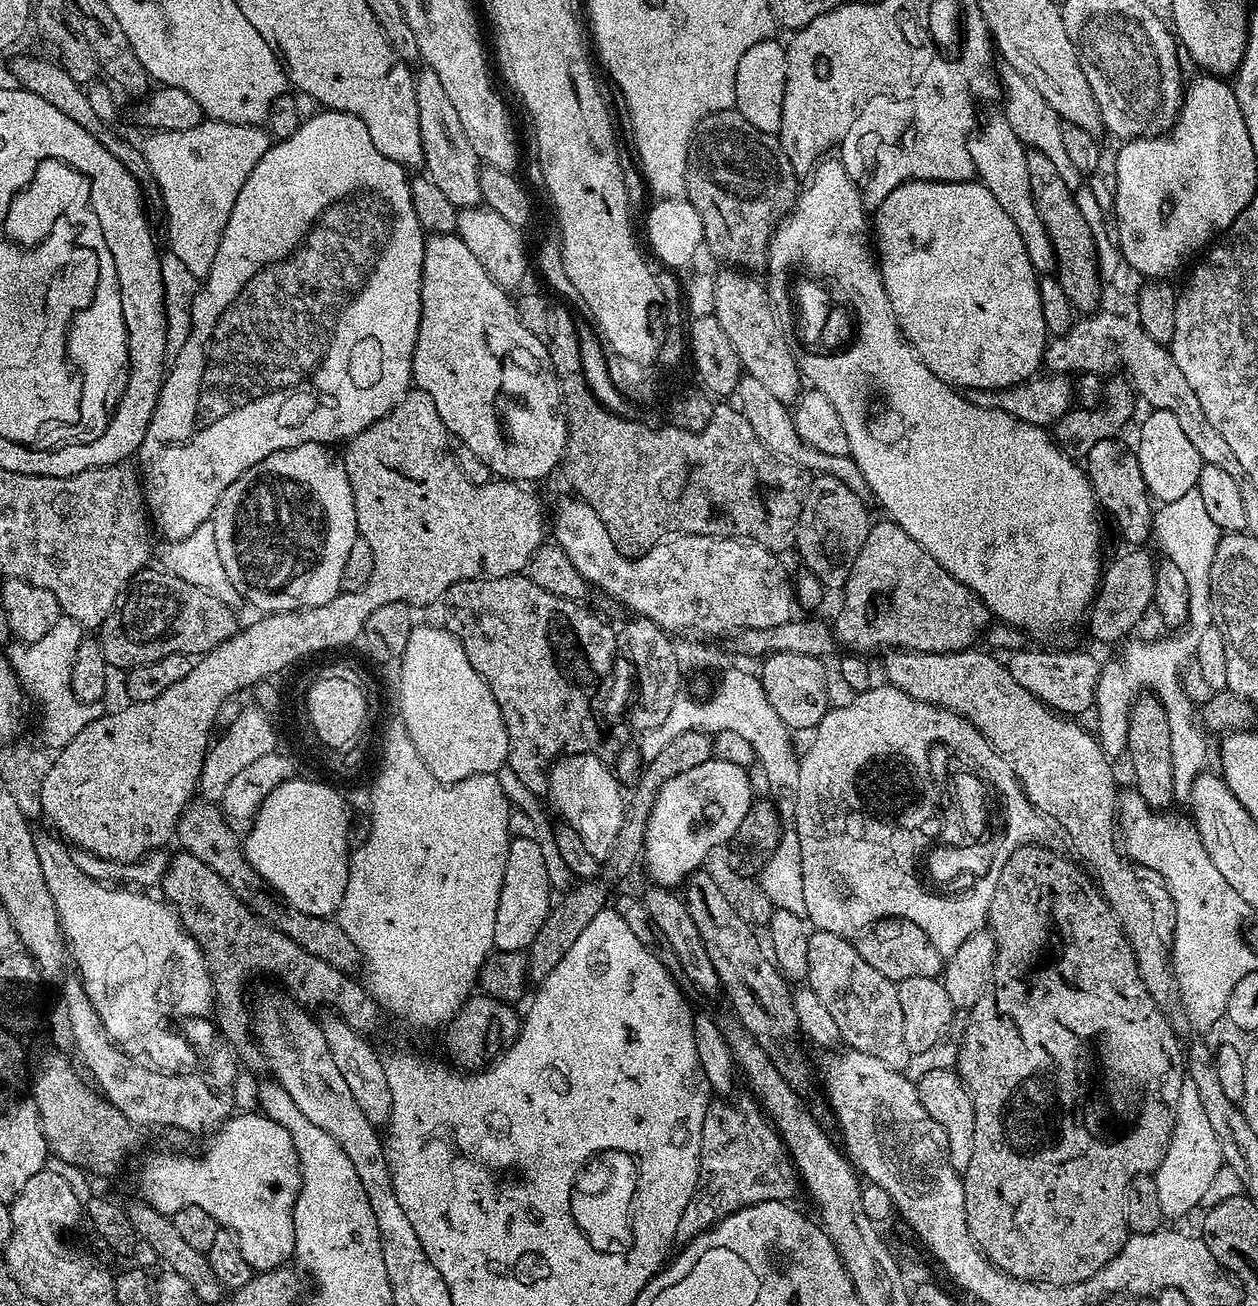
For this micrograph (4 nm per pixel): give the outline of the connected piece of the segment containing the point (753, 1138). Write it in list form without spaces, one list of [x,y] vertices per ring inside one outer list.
[[[716,1098],[711,1101],[706,1110],[706,1118],[702,1118],[702,1146],[700,1147],[700,1177],[696,1193],[686,1202],[686,1210],[682,1218],[678,1218],[677,1241],[689,1242],[696,1236],[715,1226],[720,1220],[725,1220],[743,1208],[758,1202],[774,1202],[775,1200],[791,1201],[798,1188],[798,1173],[788,1149],[784,1147],[779,1132],[766,1119],[765,1113],[758,1107],[757,1101],[740,1100],[735,1104],[732,1098]]]

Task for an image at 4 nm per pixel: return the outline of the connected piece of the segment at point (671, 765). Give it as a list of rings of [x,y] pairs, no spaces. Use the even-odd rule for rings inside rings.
[[[688,732],[679,734],[678,738],[673,738],[666,746],[659,751],[658,756],[647,761],[646,767],[641,771],[639,780],[636,781],[630,792],[630,799],[627,801],[624,810],[624,821],[622,830],[618,830],[618,842],[614,850],[609,852],[607,860],[603,861],[599,878],[595,880],[579,881],[564,897],[557,899],[553,903],[551,912],[548,913],[546,922],[538,930],[534,942],[526,949],[528,953],[528,978],[532,982],[543,982],[562,962],[562,958],[570,951],[570,946],[590,926],[590,918],[598,914],[609,903],[608,888],[603,884],[605,880],[608,884],[616,884],[623,876],[628,876],[632,872],[635,864],[641,863],[644,854],[644,838],[648,826],[648,815],[654,806],[654,800],[660,787],[670,778],[678,778],[686,770],[694,770],[694,766],[702,766],[702,762],[713,759],[712,755],[713,737],[707,732]]]

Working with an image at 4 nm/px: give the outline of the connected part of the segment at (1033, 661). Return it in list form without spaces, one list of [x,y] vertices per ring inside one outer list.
[[[1017,650],[1007,657],[1006,667],[1014,682],[1022,686],[1022,690],[1030,690],[1040,701],[1069,718],[1079,717],[1079,712],[1084,712],[1096,703],[1096,687],[1098,686],[1101,661],[1096,661],[1088,652],[1028,652]]]

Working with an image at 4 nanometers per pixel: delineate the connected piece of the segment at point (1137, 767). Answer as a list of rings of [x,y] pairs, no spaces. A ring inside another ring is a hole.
[[[1153,695],[1139,697],[1129,714],[1126,756],[1132,759],[1132,772],[1136,775],[1135,791],[1149,806],[1164,810],[1173,803],[1170,725],[1164,705]]]

